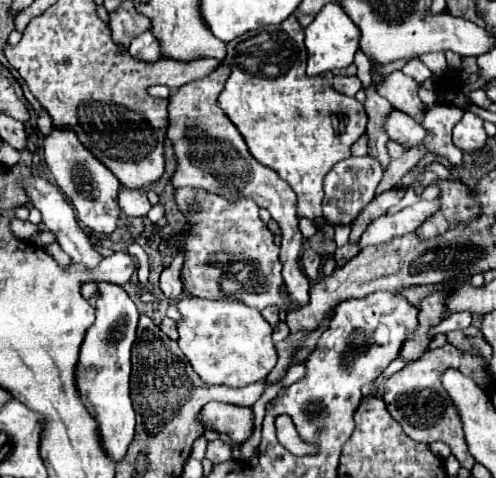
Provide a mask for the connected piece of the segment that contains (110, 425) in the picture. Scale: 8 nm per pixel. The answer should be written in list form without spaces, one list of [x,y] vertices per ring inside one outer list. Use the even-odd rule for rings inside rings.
[[[95,281],[99,289],[97,297],[97,319],[87,329],[85,341],[81,345],[81,355],[77,363],[77,387],[91,415],[99,423],[99,435],[105,451],[115,459],[123,459],[127,445],[133,441],[135,433],[135,411],[131,403],[131,345],[135,341],[135,329],[139,321],[139,311],[127,291],[115,283]]]

